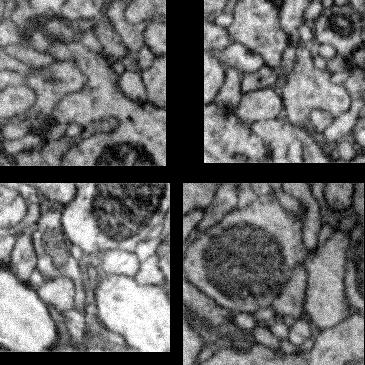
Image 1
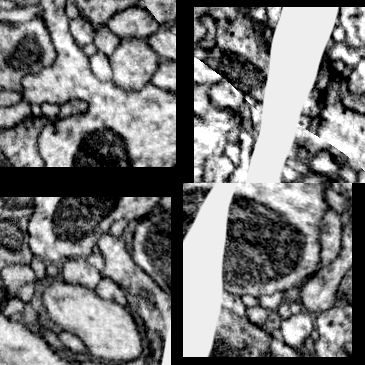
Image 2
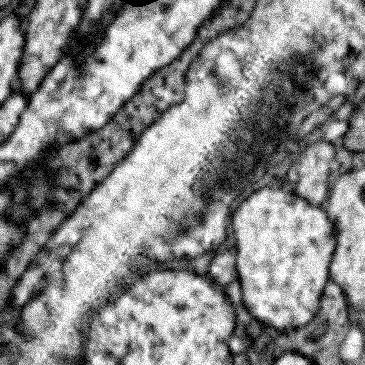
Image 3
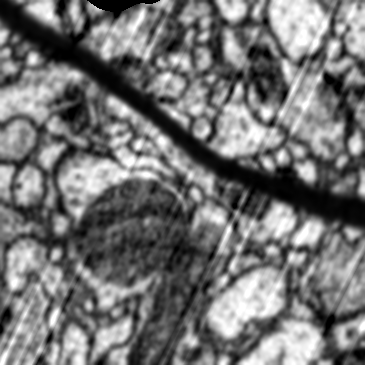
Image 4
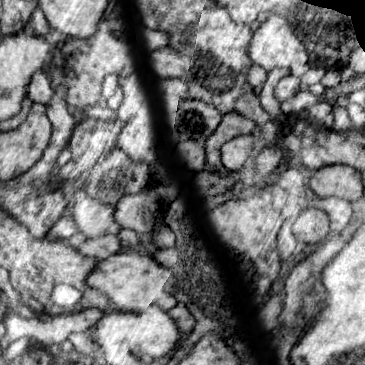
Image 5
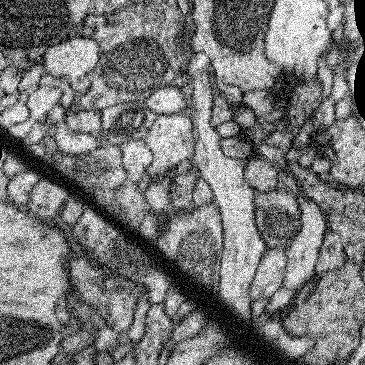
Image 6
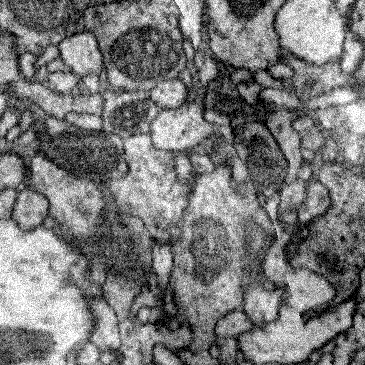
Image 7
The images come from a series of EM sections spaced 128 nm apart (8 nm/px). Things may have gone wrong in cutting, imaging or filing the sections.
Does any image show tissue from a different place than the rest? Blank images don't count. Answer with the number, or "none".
3

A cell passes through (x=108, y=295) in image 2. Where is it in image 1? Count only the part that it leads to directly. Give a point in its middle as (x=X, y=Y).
(x=150, y=274)

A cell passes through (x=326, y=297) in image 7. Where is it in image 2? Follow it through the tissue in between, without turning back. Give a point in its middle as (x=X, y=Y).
(x=105, y=325)

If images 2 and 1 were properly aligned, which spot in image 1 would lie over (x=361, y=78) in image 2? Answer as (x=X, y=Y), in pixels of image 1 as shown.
(x=332, y=31)

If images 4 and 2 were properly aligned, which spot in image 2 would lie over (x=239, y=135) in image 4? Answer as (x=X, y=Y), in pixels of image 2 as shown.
(x=69, y=79)

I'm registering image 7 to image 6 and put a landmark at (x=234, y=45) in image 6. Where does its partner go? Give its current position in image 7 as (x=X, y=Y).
(x=247, y=33)

